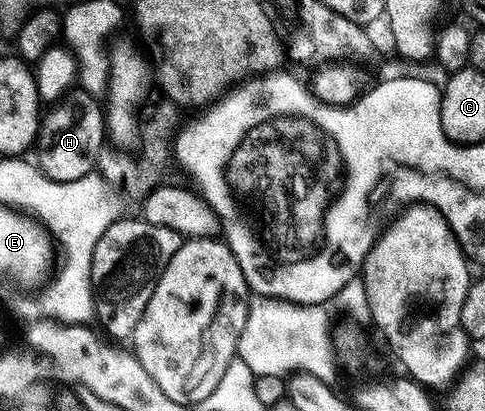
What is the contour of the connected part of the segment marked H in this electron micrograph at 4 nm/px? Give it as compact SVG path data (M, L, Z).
M70 89L53 106L40 119L36 165L52 181L80 181L80 177L97 168L98 158L104 150L102 142L108 139L103 104L84 90Z

